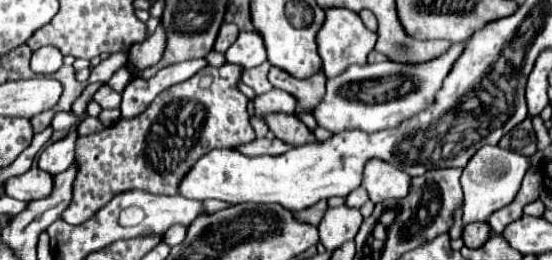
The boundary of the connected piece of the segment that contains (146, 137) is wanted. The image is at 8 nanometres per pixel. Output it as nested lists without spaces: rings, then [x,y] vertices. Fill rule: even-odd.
[[[225,63],[223,67],[205,67],[197,75],[193,75],[189,81],[183,81],[181,85],[173,85],[149,109],[145,109],[139,117],[133,117],[129,121],[119,121],[99,133],[77,137],[75,145],[75,165],[77,165],[77,177],[73,181],[73,201],[69,209],[63,213],[63,221],[71,225],[79,225],[81,221],[87,221],[107,205],[117,193],[141,189],[157,195],[173,195],[177,193],[177,187],[181,183],[181,177],[189,173],[189,169],[195,165],[199,157],[209,153],[211,149],[237,149],[239,145],[245,145],[255,139],[255,131],[249,123],[247,115],[247,97],[237,89],[237,81],[241,77],[241,67]]]

